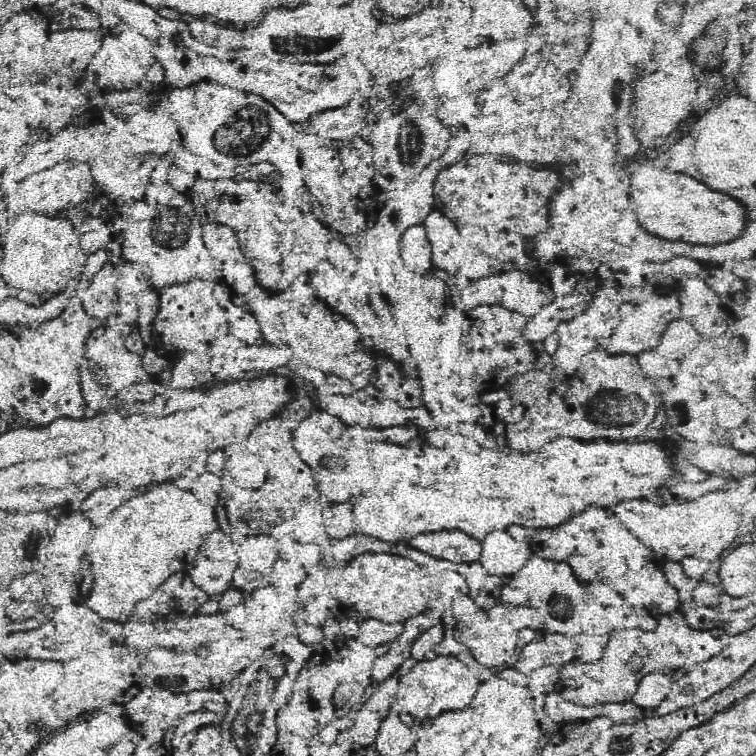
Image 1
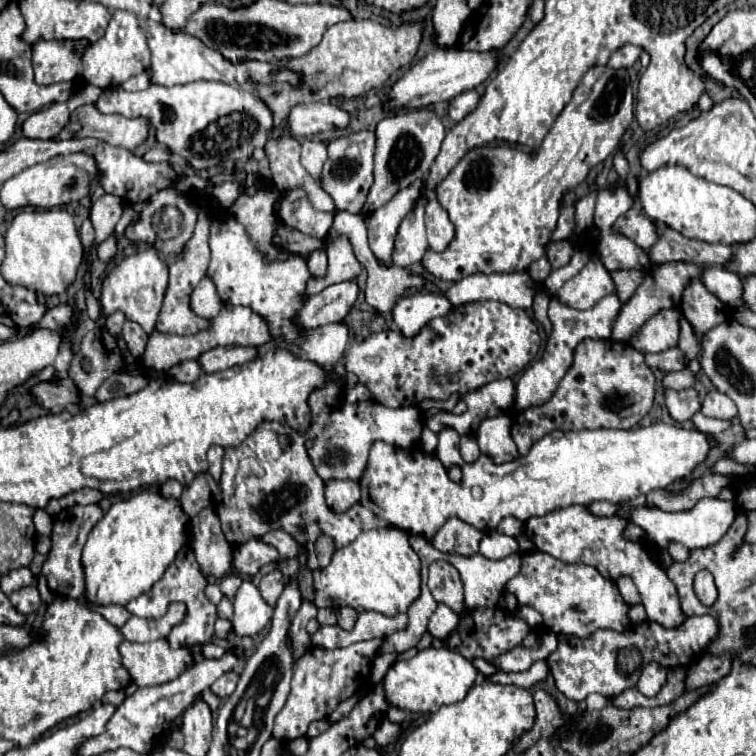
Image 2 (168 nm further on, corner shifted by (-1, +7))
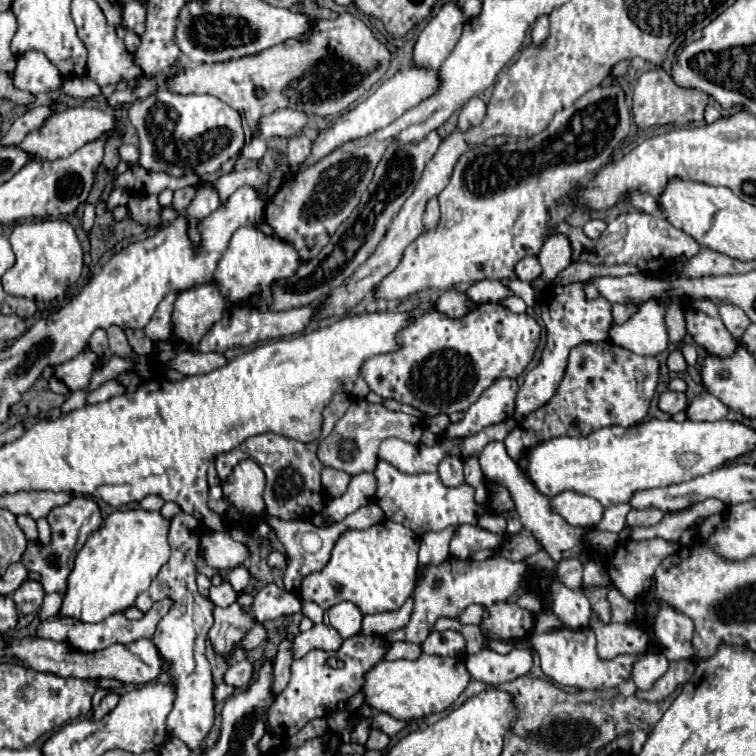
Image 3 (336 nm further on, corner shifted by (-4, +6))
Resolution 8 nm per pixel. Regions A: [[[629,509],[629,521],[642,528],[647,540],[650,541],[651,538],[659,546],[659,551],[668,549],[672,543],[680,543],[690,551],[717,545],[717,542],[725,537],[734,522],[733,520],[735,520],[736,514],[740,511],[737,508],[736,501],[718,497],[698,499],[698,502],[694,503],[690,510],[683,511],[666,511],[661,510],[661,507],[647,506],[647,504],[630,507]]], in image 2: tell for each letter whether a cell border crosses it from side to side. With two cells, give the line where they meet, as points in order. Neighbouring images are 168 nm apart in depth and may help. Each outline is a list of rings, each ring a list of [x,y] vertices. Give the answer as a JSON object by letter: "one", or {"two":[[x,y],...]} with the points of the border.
{"A":"one"}

